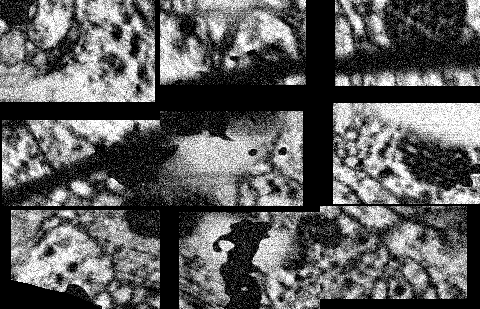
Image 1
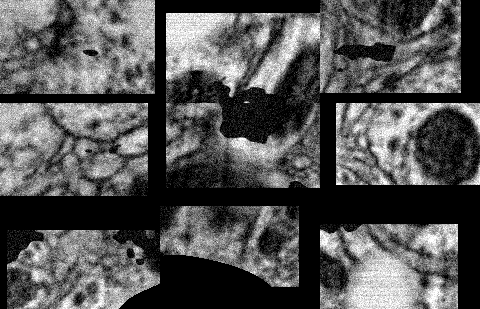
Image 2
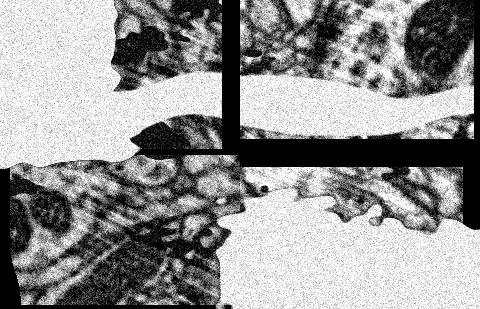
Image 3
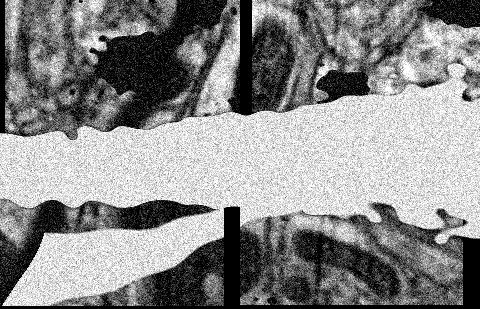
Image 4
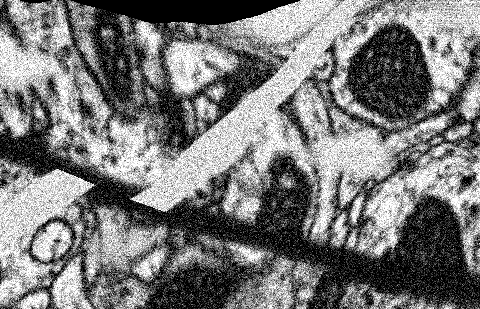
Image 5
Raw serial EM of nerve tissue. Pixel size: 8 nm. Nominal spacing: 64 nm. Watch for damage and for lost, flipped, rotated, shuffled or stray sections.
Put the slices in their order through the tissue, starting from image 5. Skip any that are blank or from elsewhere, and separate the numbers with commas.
5, 1, 2, 4, 3

